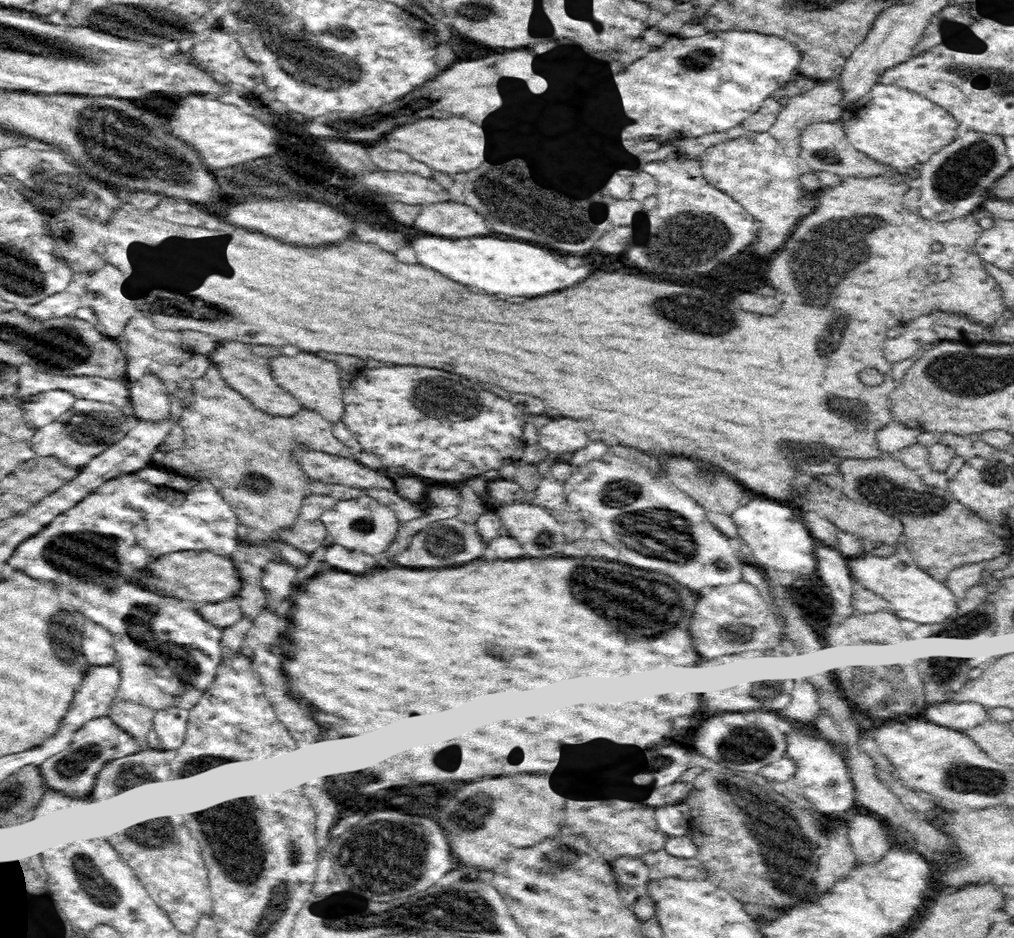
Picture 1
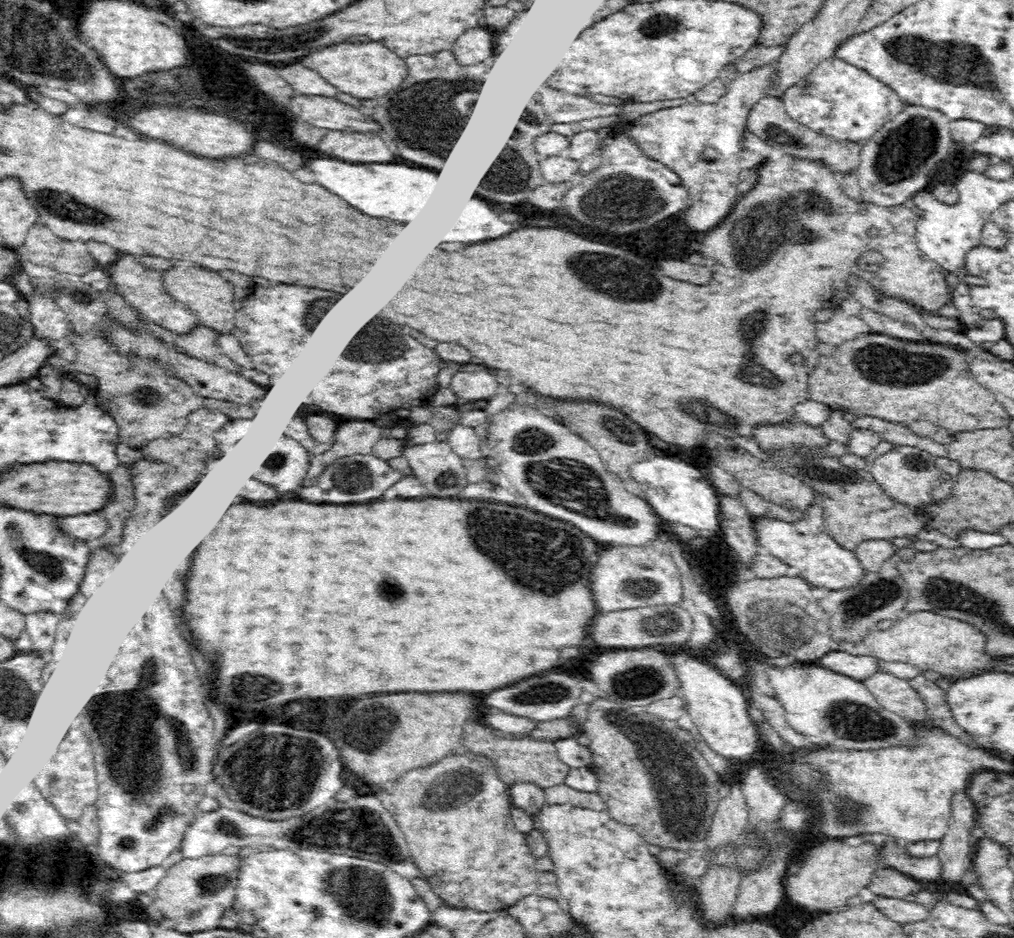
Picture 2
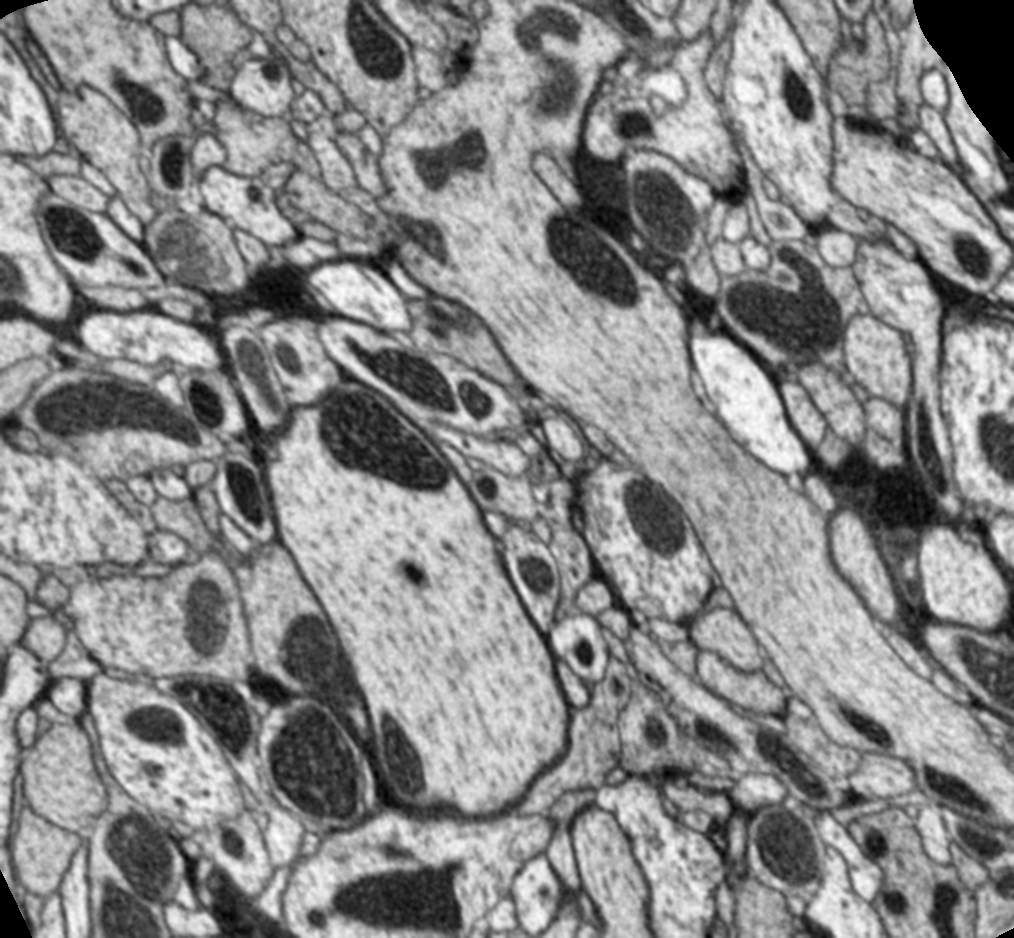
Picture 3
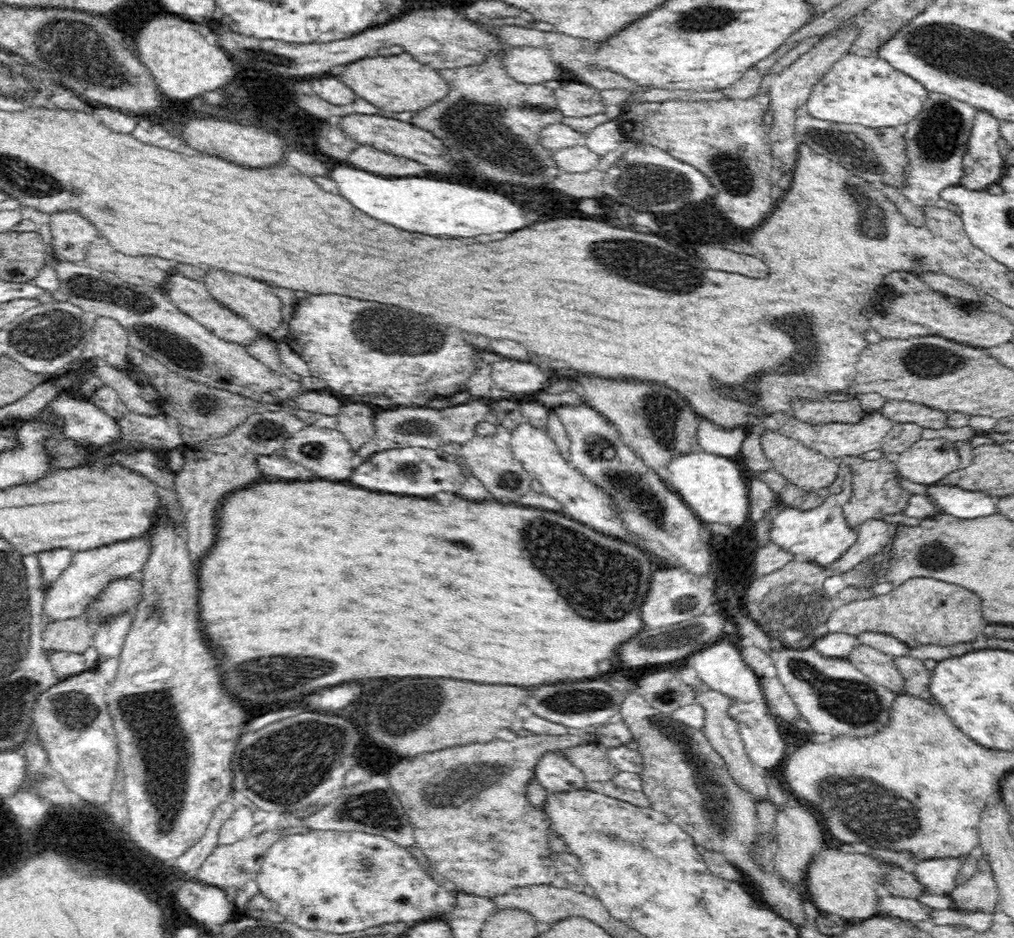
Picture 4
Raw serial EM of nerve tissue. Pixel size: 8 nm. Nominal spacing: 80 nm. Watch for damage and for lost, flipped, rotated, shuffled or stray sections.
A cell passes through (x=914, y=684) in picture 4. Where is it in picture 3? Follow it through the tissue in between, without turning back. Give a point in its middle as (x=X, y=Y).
(x=60, y=165)

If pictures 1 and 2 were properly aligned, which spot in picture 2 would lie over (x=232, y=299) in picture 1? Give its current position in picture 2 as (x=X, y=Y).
(x=136, y=208)

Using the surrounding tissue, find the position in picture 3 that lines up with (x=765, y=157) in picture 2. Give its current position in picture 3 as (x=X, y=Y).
(x=627, y=50)

